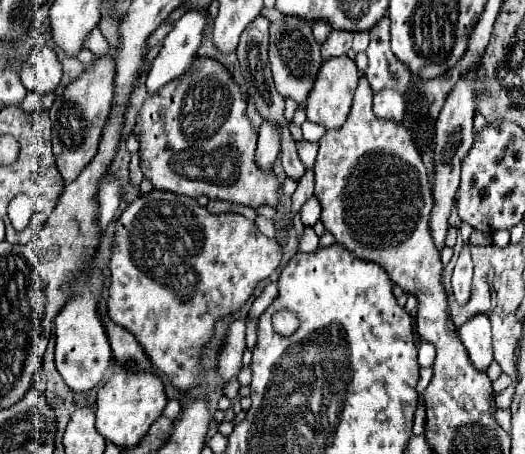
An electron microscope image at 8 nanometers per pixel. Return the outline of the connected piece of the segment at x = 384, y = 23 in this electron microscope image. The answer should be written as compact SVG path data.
M387 16L381 18L381 22L377 22L377 26L373 26L369 32L371 44L365 52L369 58L365 78L369 80L369 86L375 94L381 90L397 90L399 94L405 94L413 74L401 60L395 58L389 42L389 30L391 22Z

